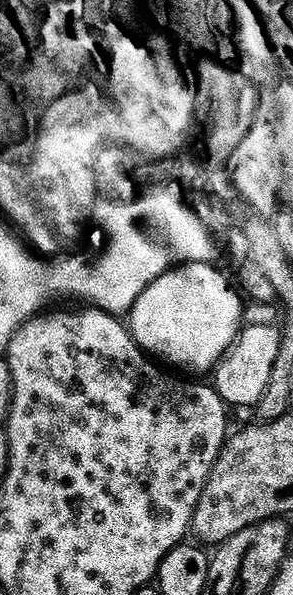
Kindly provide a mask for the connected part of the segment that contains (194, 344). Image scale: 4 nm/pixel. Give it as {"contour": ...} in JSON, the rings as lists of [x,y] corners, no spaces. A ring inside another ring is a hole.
{"contour":[[[211,262],[180,263],[142,290],[128,310],[127,326],[146,353],[191,370],[214,369],[243,326],[242,295],[214,266]]]}

